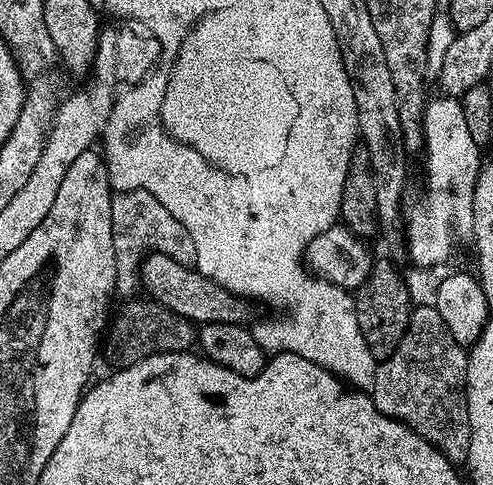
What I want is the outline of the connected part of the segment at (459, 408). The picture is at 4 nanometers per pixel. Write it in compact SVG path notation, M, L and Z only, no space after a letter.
M428 302L413 309L404 338L400 346L387 360L381 361L376 370L372 399L380 414L390 416L407 424L420 438L447 456L451 462L465 461L470 445L470 423L466 409L466 357L467 349L457 344L452 331L444 324L444 319L437 312L435 305Z

